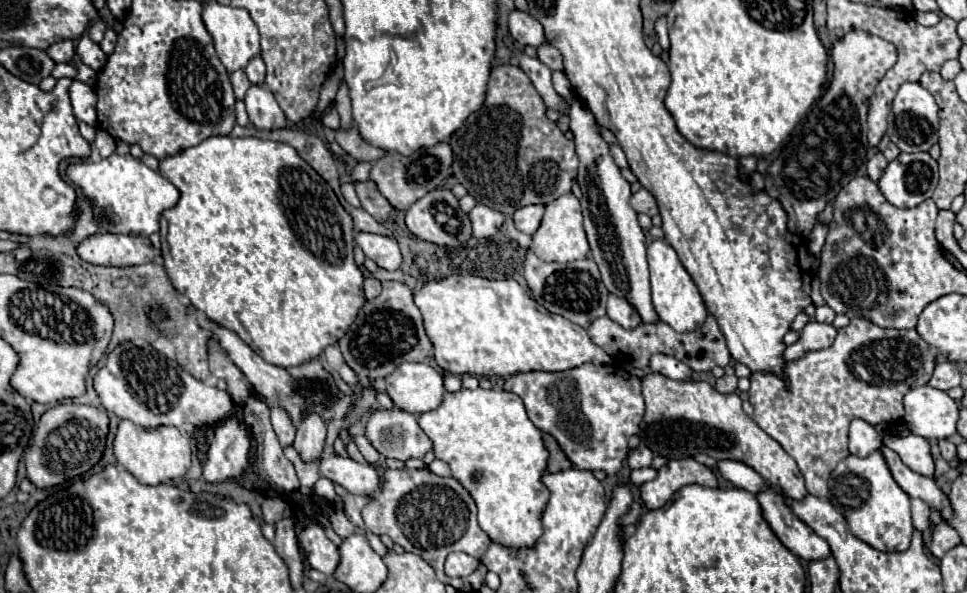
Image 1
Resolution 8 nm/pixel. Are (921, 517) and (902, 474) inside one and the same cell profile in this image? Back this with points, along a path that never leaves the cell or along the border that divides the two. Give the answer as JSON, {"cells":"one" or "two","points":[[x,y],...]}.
{"cells":"two","points":[[911,498],[919,498],[920,500],[923,500],[931,508],[931,511]]}

